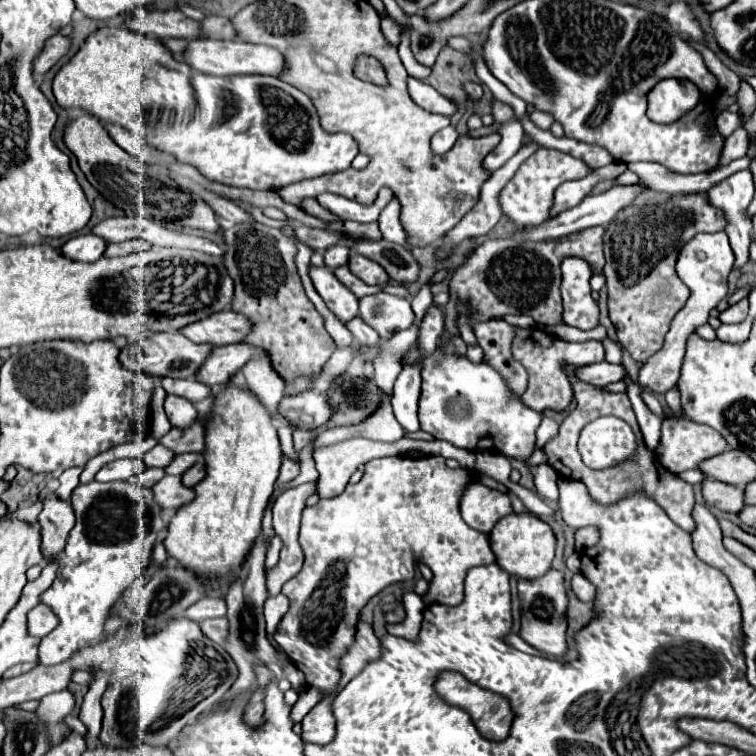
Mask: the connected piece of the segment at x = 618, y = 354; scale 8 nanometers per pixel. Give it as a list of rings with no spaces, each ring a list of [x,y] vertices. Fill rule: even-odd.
[[[605,337],[601,343],[603,343],[603,347],[605,347],[605,361],[621,365],[621,363],[623,363],[623,361],[621,361],[621,357],[623,357],[623,349],[621,349],[621,345],[615,343],[611,337]]]

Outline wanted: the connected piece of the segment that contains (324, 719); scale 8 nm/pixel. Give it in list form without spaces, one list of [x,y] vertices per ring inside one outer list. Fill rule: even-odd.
[[[439,455],[381,457],[365,465],[365,473],[357,485],[347,485],[347,489],[339,497],[321,499],[317,505],[303,511],[299,543],[305,553],[305,563],[303,569],[283,585],[281,593],[293,605],[289,607],[273,635],[273,639],[291,659],[291,663],[305,673],[307,685],[317,687],[327,697],[321,699],[301,721],[303,741],[325,745],[336,735],[335,715],[331,715],[331,699],[335,699],[337,685],[341,681],[339,661],[353,645],[357,623],[361,619],[361,609],[369,603],[371,597],[375,597],[387,585],[413,579],[417,565],[423,563],[429,565],[429,569],[433,571],[433,581],[429,585],[431,589],[425,595],[427,599],[423,599],[425,605],[438,603],[457,606],[464,599],[467,571],[475,565],[495,563],[495,555],[489,547],[489,537],[483,533],[489,533],[501,517],[513,513],[511,499],[507,493],[473,481],[473,471],[463,467],[449,469],[445,465],[445,457]]]

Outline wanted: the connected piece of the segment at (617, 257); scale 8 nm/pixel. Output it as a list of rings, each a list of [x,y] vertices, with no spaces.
[[[697,193],[697,195],[675,195],[669,203],[661,207],[649,207],[649,209],[633,209],[625,207],[621,209],[615,219],[609,223],[603,243],[605,243],[605,267],[603,273],[607,277],[607,307],[609,307],[609,317],[611,323],[617,329],[617,339],[623,345],[623,349],[639,363],[649,361],[661,347],[663,339],[667,335],[667,329],[675,317],[675,313],[685,305],[689,299],[689,289],[687,285],[677,277],[675,273],[675,261],[677,253],[687,243],[693,235],[697,233],[715,233],[725,228],[723,213],[707,203],[707,197]]]

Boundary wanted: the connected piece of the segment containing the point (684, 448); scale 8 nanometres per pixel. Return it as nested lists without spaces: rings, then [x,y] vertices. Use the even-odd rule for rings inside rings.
[[[667,417],[667,419],[663,421],[663,425],[661,425],[659,449],[657,449],[655,453],[657,453],[659,463],[661,463],[665,469],[669,469],[671,473],[677,475],[677,473],[681,473],[681,471],[685,471],[685,469],[695,469],[701,461],[722,453],[726,450],[726,447],[727,443],[725,439],[713,428],[707,425],[697,424],[687,417]],[[714,437],[717,443],[711,443],[711,439],[714,439]]]

